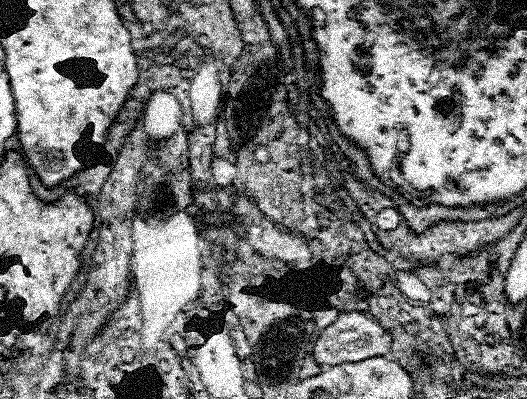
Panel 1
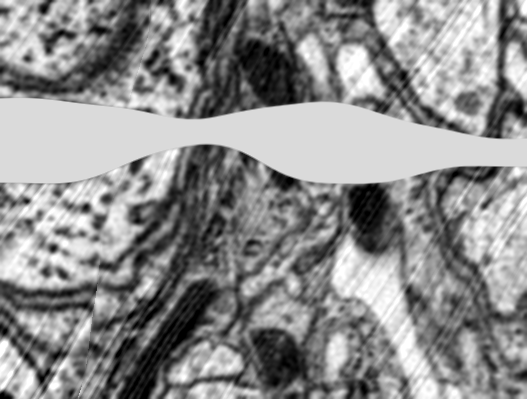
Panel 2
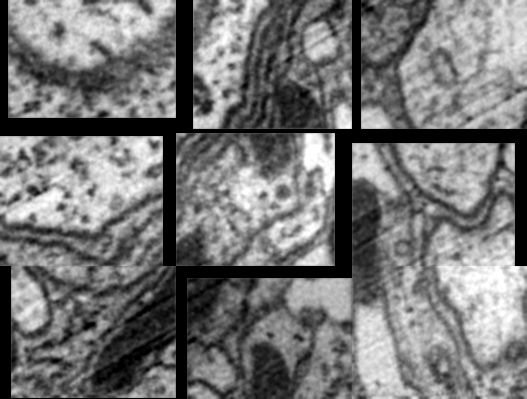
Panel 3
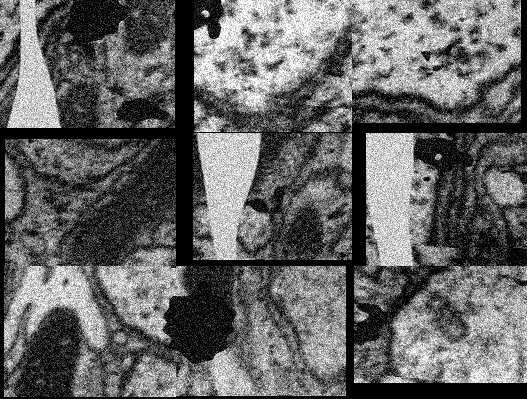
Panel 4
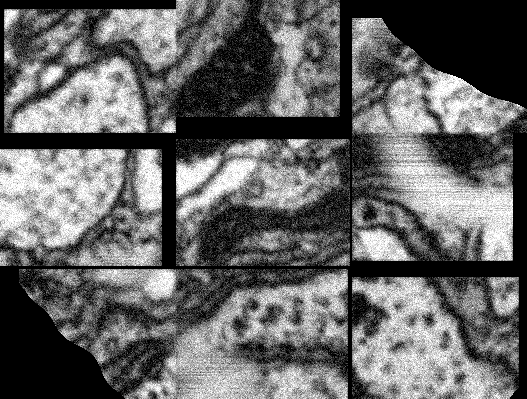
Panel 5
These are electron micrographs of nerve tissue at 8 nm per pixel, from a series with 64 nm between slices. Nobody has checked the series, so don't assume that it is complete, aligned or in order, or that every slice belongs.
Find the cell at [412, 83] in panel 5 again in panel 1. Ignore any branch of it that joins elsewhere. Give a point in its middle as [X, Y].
[355, 336]

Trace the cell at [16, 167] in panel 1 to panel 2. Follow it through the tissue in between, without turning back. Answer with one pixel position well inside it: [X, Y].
[496, 218]

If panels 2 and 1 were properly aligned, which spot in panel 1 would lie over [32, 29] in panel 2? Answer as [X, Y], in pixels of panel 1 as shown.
[466, 4]

